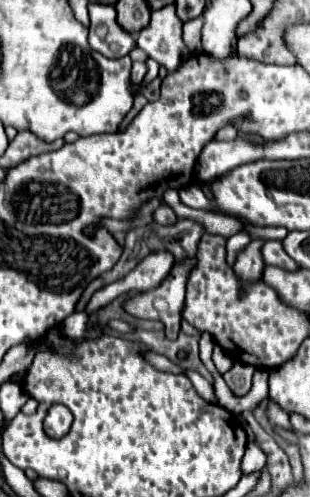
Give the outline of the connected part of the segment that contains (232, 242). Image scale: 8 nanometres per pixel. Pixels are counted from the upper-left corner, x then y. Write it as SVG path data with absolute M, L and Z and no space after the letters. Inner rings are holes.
M240 229L236 235L232 235L232 237L228 239L228 263L230 263L230 265L234 265L234 255L236 255L240 249L244 249L250 241L252 241L252 237L250 237L250 233L248 233L246 229Z

